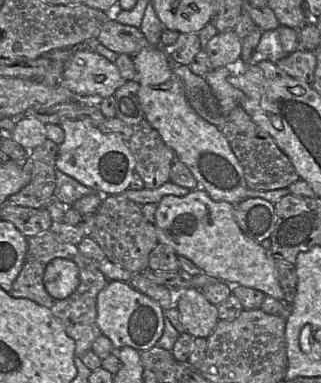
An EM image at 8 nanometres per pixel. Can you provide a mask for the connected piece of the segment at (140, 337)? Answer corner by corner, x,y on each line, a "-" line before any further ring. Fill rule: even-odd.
109,281
97,295
96,322
115,350
130,346
145,351
155,346
163,333
163,312
156,301
134,289
128,282

